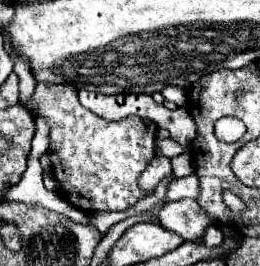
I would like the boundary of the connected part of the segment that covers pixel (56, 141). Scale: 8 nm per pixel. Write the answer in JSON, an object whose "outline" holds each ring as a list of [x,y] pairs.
{"outline":[[[36,84],[32,110],[36,116],[46,116],[50,124],[50,160],[52,160],[52,176],[60,182],[58,194],[74,208],[82,212],[124,212],[132,208],[138,200],[146,198],[144,190],[138,186],[138,178],[156,156],[154,142],[156,142],[156,124],[146,122],[136,116],[128,116],[118,122],[108,122],[94,112],[86,110],[78,102],[78,90],[68,84],[60,86],[44,86]]]}

